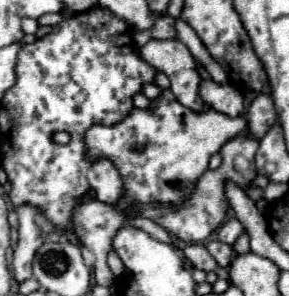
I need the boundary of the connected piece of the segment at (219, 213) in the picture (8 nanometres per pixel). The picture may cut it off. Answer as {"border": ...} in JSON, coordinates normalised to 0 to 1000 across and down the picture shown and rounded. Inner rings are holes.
{"border":[[[817,459],[803,473],[789,473],[761,520],[768,520],[768,554],[761,568],[747,574],[720,574],[692,608],[685,608],[685,628],[671,642],[671,655],[637,682],[637,696],[623,709],[588,709],[588,703],[561,703],[561,696],[478,696],[464,716],[478,723],[498,723],[512,736],[526,736],[540,757],[567,764],[581,784],[595,784],[602,797],[616,797],[623,811],[637,818],[692,818],[706,811],[740,770],[754,770],[782,730],[782,669],[775,669],[775,608],[810,608],[824,615],[858,655],[872,676],[893,676],[907,669],[907,642],[900,635],[858,635],[858,615],[865,601],[886,595],[886,574],[879,574],[879,520],[893,507],[893,473],[865,473],[865,466],[844,466],[844,459]],[[824,527],[844,527],[865,554],[851,574],[817,574],[810,561],[810,541]]]}

